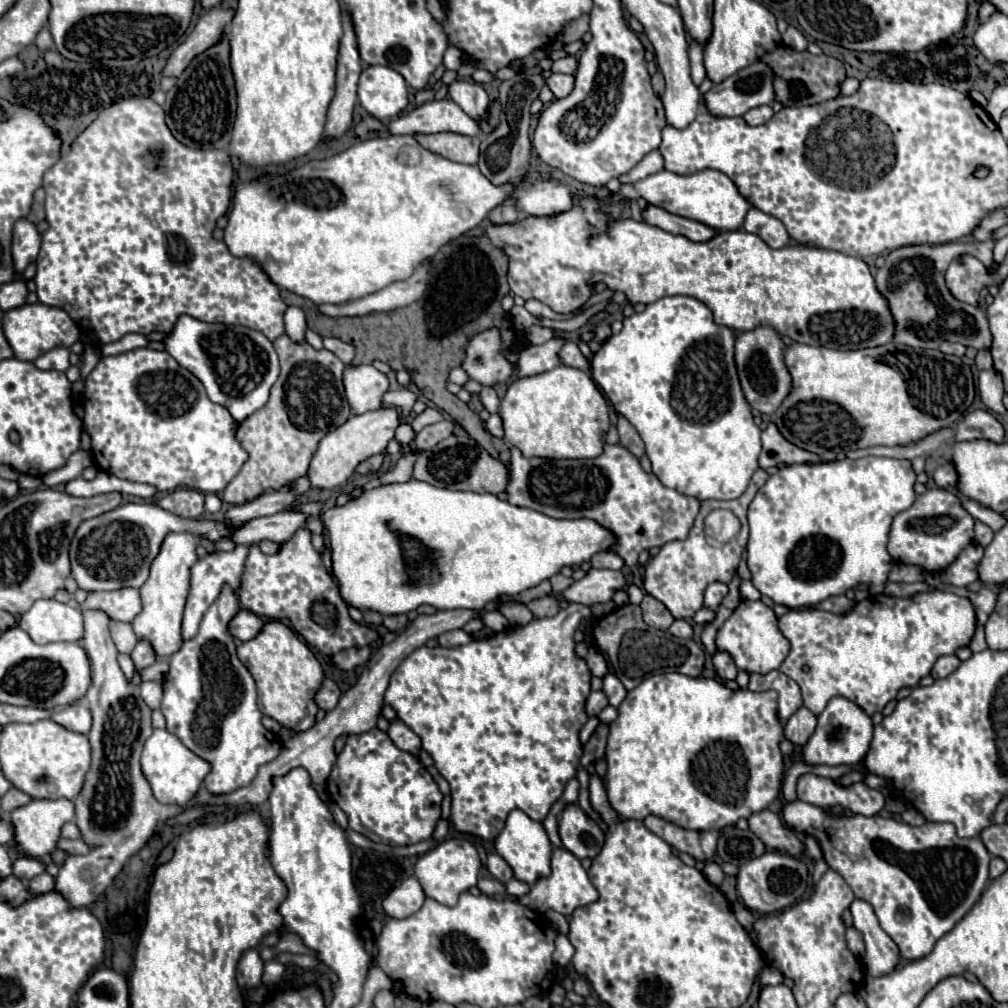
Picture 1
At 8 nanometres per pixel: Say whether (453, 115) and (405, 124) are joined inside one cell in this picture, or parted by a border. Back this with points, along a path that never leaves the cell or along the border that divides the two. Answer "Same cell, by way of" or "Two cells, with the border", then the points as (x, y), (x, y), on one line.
Same cell, by way of (449, 120)

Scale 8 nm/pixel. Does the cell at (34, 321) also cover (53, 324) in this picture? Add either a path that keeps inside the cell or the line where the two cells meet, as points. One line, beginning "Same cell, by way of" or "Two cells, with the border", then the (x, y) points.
Same cell, by way of (44, 317), (50, 326)

